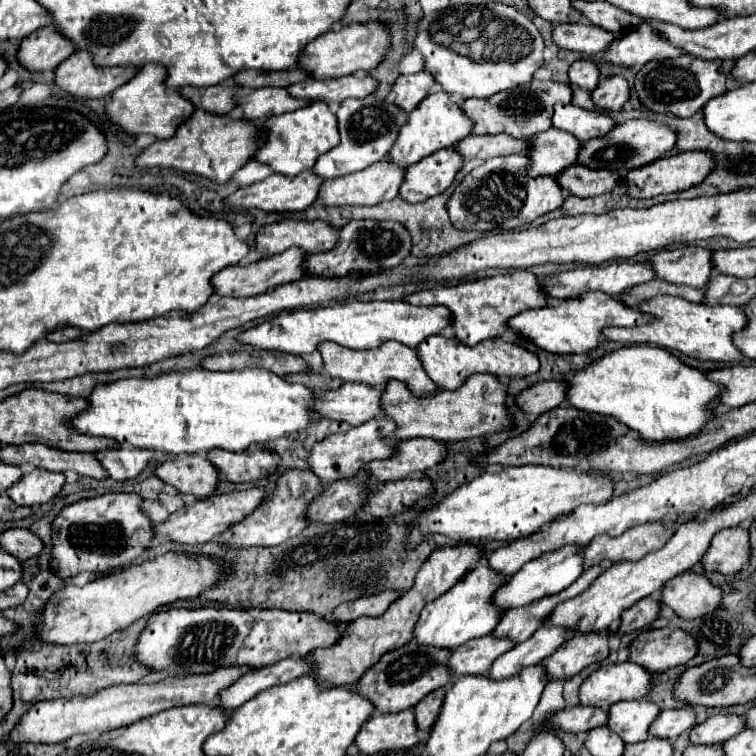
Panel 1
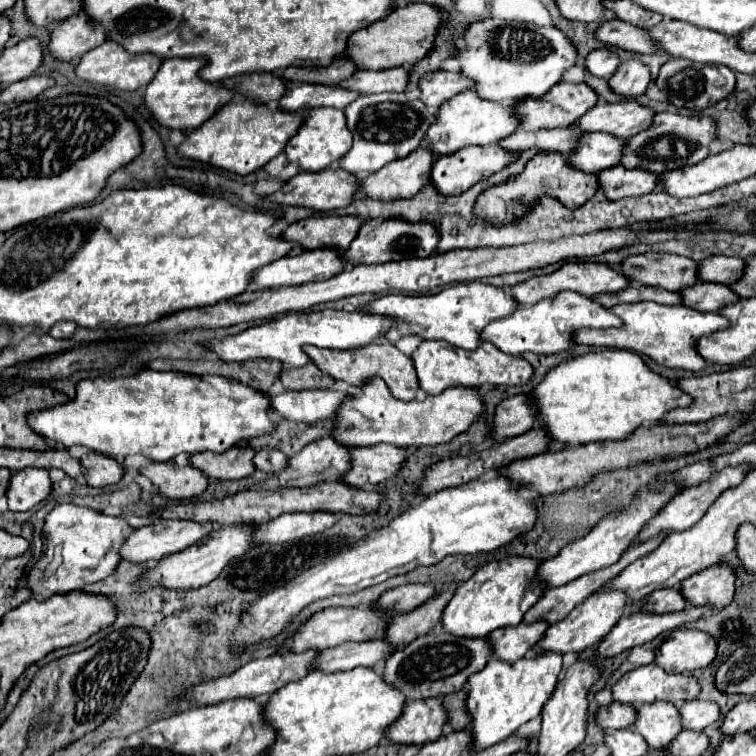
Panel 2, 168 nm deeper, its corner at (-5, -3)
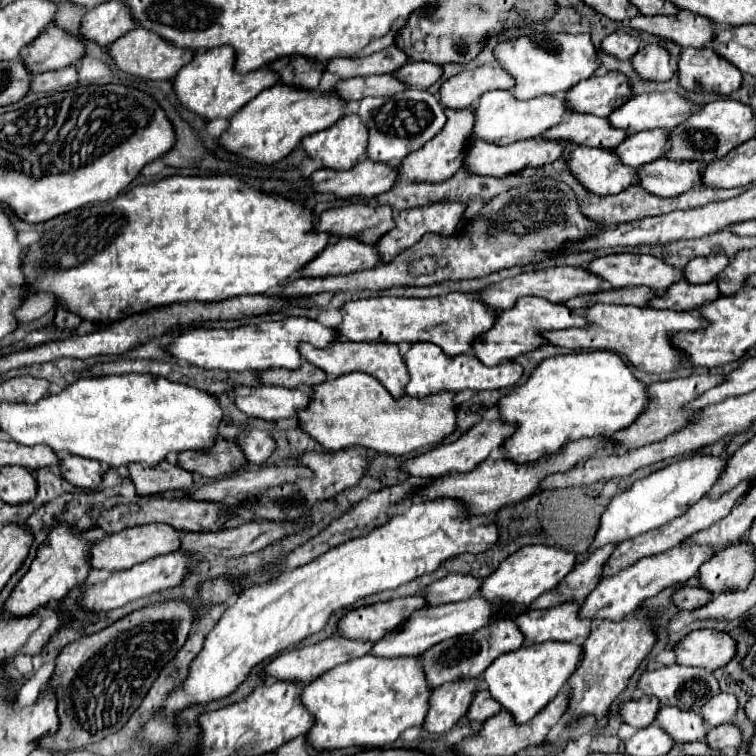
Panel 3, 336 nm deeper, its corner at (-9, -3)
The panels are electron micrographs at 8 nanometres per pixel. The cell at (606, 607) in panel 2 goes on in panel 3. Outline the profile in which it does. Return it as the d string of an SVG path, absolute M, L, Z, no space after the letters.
M674 547L668 549L660 555L652 555L652 557L644 557L638 563L630 565L628 569L620 571L614 577L604 577L600 579L600 583L596 585L596 589L584 599L582 607L580 607L580 619L598 619L598 621L622 621L626 615L630 615L634 609L640 607L640 603L648 597L658 595L664 587L670 585L678 585L688 581L690 577L694 577L698 573L698 567L714 553L716 549L710 547Z

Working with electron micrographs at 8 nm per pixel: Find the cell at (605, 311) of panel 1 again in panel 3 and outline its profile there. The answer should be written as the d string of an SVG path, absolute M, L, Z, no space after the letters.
M522 297L522 299L518 299L518 303L512 309L500 311L494 327L476 339L472 349L474 349L474 355L478 359L482 359L482 363L498 365L506 359L514 359L522 353L534 351L540 345L544 345L546 343L542 337L544 331L568 329L568 327L586 327L586 325L588 325L588 319L580 311L568 309L562 303L550 303L550 301L540 299L540 297Z

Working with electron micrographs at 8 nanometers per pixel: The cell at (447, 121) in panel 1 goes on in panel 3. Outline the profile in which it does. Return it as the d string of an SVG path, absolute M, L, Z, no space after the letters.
M488 91L474 105L474 129L468 143L482 139L488 143L508 145L520 139L532 139L536 135L542 135L554 123L558 123L564 113L568 113L564 99L554 97L554 95L542 95L542 97L518 101L510 95L510 91Z

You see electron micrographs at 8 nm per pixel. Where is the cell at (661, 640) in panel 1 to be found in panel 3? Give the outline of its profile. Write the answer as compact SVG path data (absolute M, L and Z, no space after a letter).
M698 629L688 633L676 645L676 663L688 667L718 669L734 657L734 639L724 631Z

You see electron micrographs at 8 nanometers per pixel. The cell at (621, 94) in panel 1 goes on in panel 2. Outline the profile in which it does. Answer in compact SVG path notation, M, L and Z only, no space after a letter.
M630 59L616 69L616 73L610 79L610 87L620 95L636 97L646 91L650 81L652 77L648 65L644 65L640 59Z

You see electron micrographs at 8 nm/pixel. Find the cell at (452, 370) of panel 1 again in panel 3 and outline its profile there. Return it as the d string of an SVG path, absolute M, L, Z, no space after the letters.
M414 343L410 347L410 351L404 355L404 361L406 361L408 373L410 373L410 383L406 387L406 393L410 397L426 397L426 395L440 393L440 391L456 393L456 391L464 391L464 389L474 389L474 391L504 389L504 387L516 385L524 373L522 365L516 361L504 361L500 365L486 367L472 353L450 357L444 351L440 351L440 347L434 343Z

